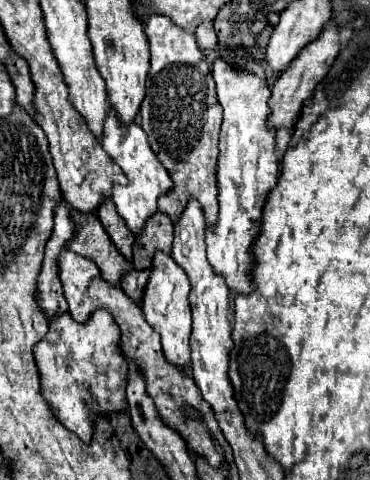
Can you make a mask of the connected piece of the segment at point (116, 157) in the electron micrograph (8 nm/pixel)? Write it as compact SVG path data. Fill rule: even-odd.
M110 110L106 124L104 124L102 148L122 168L122 172L128 178L128 186L114 186L112 202L116 204L118 216L122 216L122 220L126 222L126 228L132 234L140 234L140 230L144 228L144 222L156 212L156 200L162 194L166 194L168 190L172 190L172 180L170 180L166 168L158 162L152 148L148 146L148 138L146 138L144 130L136 122L132 122L130 126L122 126L116 120L118 120L116 112Z

